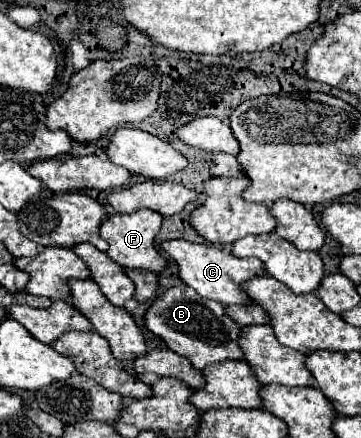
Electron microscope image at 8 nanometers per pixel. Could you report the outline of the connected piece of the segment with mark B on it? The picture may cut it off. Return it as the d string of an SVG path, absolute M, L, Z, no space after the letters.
M170 287L154 301L144 317L146 327L154 335L162 337L172 351L186 355L198 369L226 359L242 359L242 347L238 343L240 325L226 315L226 307L222 303L204 299L190 287Z

